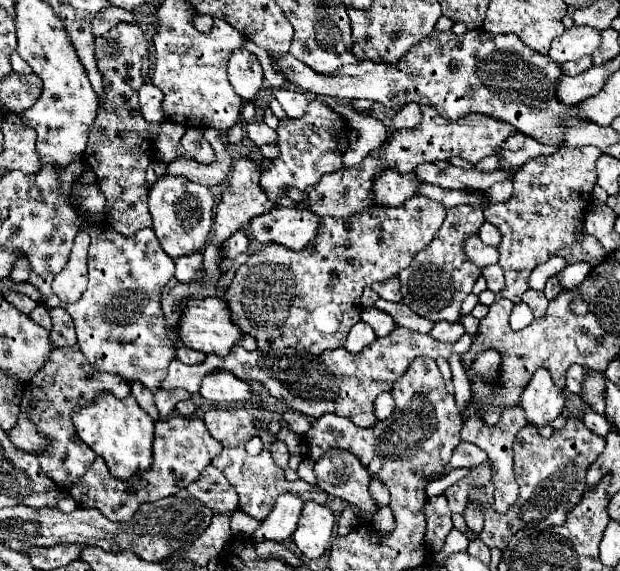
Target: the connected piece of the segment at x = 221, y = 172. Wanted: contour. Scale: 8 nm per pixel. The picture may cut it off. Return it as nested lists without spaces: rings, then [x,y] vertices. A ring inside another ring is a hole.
[[[213,128],[202,129],[203,136],[215,149],[215,161],[209,165],[197,163],[187,157],[179,157],[173,163],[167,165],[169,175],[183,175],[193,183],[205,185],[205,187],[215,187],[223,185],[229,181],[229,171],[231,171],[231,157],[227,147],[223,145],[220,138],[220,131]]]

